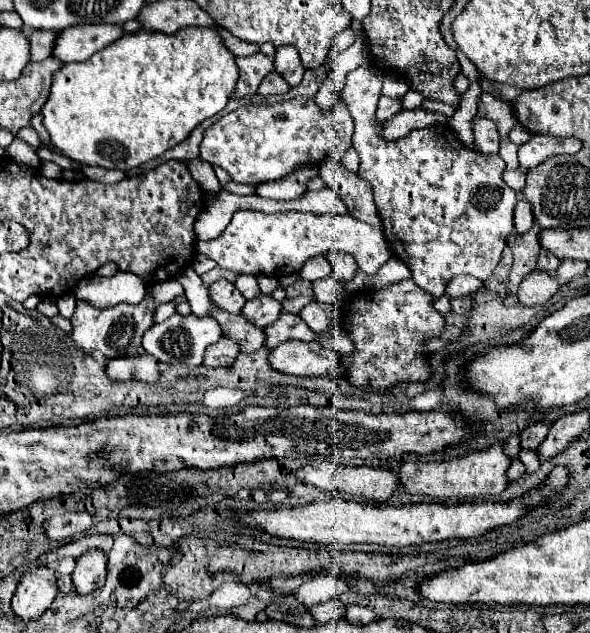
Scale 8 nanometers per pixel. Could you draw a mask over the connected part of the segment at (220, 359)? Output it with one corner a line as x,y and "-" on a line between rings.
223,336
217,344
209,346
209,350
207,350
205,358
203,358
203,366
209,366
209,368
229,366
237,358
237,354
239,354
237,342
233,342
231,338
225,338

